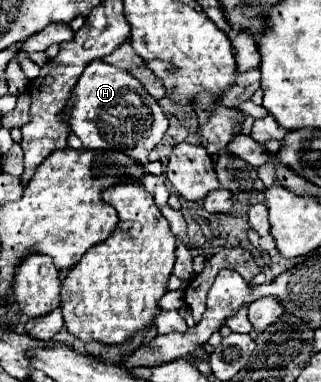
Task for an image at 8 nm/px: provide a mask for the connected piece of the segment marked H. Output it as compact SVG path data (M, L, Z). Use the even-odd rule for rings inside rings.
M92 61L78 79L72 95L62 111L62 119L70 131L78 135L84 149L124 149L136 147L136 161L148 163L148 153L158 145L168 129L168 117L162 113L158 101L136 81L128 71Z

